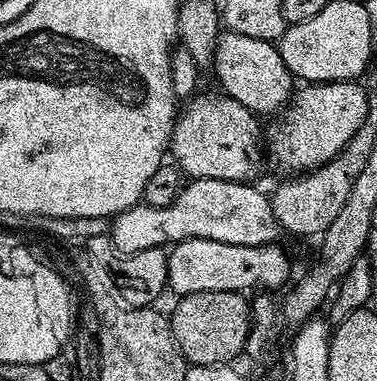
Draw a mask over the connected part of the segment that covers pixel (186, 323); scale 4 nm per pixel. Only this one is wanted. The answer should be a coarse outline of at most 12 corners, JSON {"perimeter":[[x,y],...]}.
{"perimeter":[[239,292],[180,297],[169,316],[190,365],[245,352],[251,304]]}

